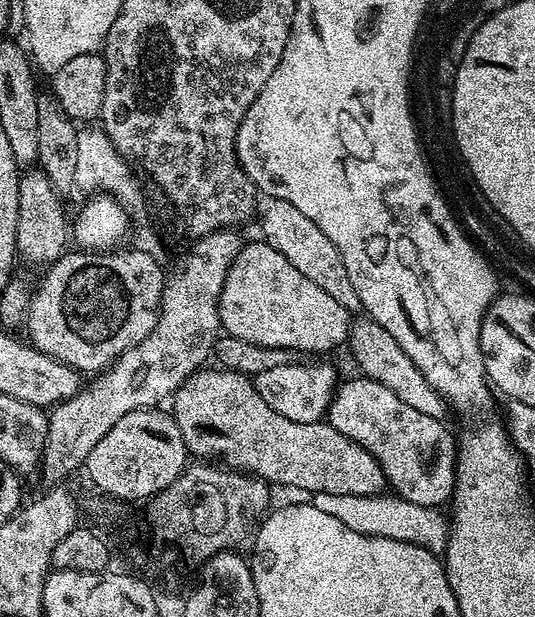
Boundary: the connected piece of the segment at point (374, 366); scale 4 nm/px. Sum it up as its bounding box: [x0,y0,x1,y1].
[348,316,447,419]

